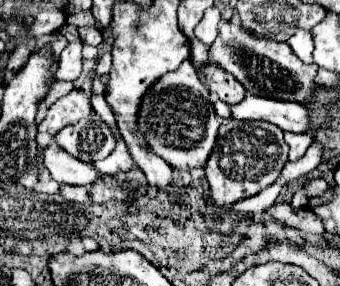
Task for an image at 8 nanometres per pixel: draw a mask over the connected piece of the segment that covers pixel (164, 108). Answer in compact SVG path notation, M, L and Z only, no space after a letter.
M184 60L180 68L164 74L144 96L138 116L138 128L146 136L148 146L178 170L204 170L204 164L214 148L218 134L218 120L208 100L210 92L202 84L196 68L190 60Z

